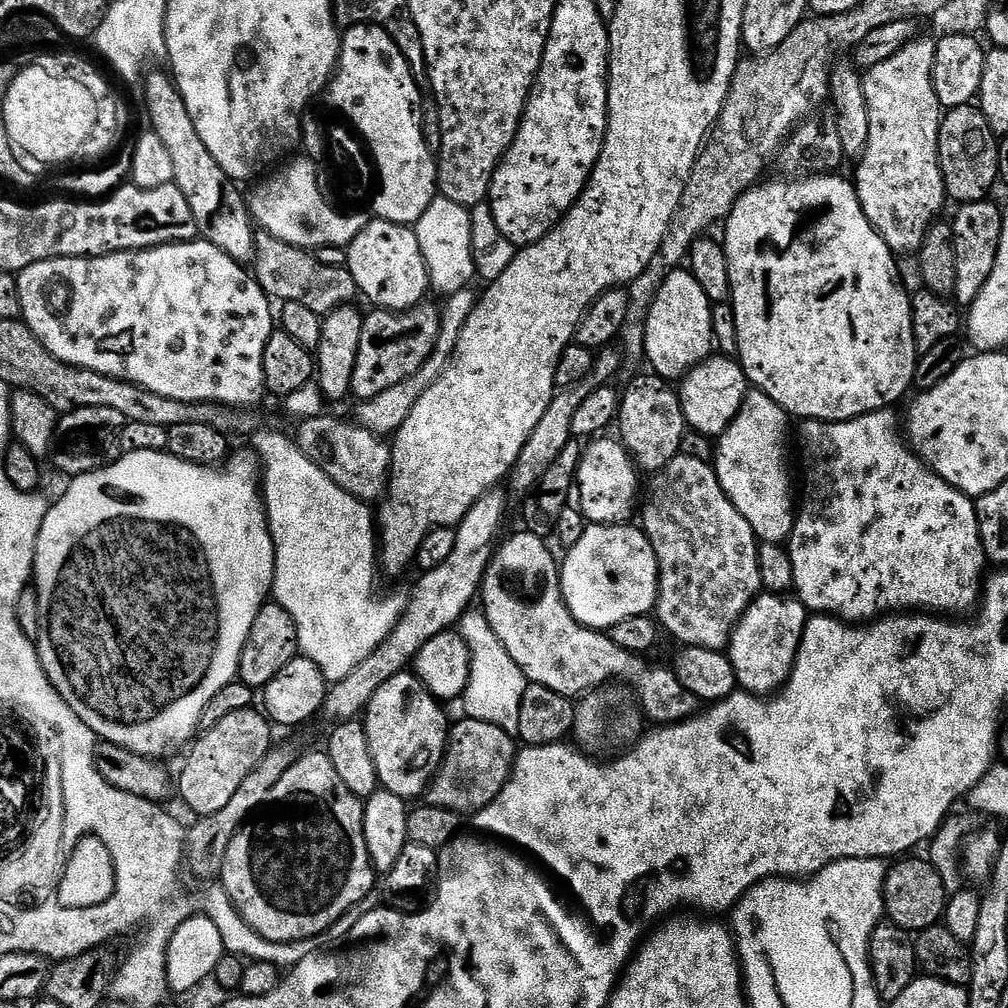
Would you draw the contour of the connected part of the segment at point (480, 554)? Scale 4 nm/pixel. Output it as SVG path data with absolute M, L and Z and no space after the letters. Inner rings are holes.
M497 486L491 492L485 492L464 515L464 519L456 528L456 541L450 558L446 558L442 566L429 568L423 573L424 577L417 582L416 589L412 592L412 600L410 596L399 623L384 639L382 646L378 646L378 650L374 650L374 654L370 654L366 662L362 662L353 672L346 674L346 678L335 681L329 687L328 697L325 698L322 709L323 719L332 720L333 725L357 719L367 709L374 694L378 694L378 686L390 682L390 678L405 671L410 661L420 653L422 646L430 642L430 638L459 625L461 616L473 607L472 599L475 596L477 599L481 591L484 575L494 555L500 523L508 512L508 500L504 497L502 489L503 487Z

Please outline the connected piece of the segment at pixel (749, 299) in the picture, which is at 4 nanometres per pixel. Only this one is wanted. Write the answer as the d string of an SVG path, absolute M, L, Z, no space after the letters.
M812 174L812 175L809 175L809 176L808 176L808 177L807 177L807 178L800 178L800 179L804 179L804 180L796 180L796 181L794 181L794 182L793 182L793 184L764 184L764 183L761 183L761 184L760 184L760 185L759 185L759 186L753 186L753 187L751 187L751 188L749 188L749 189L748 189L748 191L746 191L746 192L743 192L743 194L742 194L742 195L741 195L741 196L739 196L739 198L738 198L738 199L736 199L736 204L735 204L735 206L733 206L733 208L732 208L732 213L731 213L731 214L730 214L730 215L728 215L728 219L727 219L727 221L726 221L726 223L725 223L725 224L724 224L724 225L723 225L723 228L724 228L724 227L725 227L725 228L724 228L724 238L723 238L723 237L722 237L722 245L723 245L723 250L724 250L724 252L725 252L725 256L726 256L726 258L727 258L727 259L728 259L728 266L729 266L729 286L730 286L730 288L731 288L731 299L730 299L730 303L731 303L731 306L732 306L732 309L733 309L733 310L734 310L734 322L735 322L735 323L736 323L736 329L737 329L737 330L738 330L738 346L737 346L737 347L736 347L736 349L735 349L735 351L736 351L736 352L737 352L737 353L738 353L738 363L739 363L739 365L740 365L740 367L741 367L741 368L743 368L743 369L744 369L744 375L745 375L745 376L747 376L747 378L748 378L748 383L749 383L749 385L751 385L751 387L752 387L752 388L753 388L753 389L756 389L756 390L759 390L759 391L762 391L762 392L765 392L765 393L766 393L766 395L768 395L768 396L769 396L769 397L770 397L770 398L774 398L774 402L778 402L778 406L782 406L782 407L783 407L783 408L784 408L784 411L785 411L785 412L787 412L787 413L788 413L788 415L789 415L789 417L792 417L792 418L796 418L796 416L800 416L800 417L799 417L799 418L803 418L803 419L804 419L804 420L827 420L827 421L829 421L829 422L839 422L839 421L841 421L841 420L853 420L853 419L854 419L854 417L855 417L855 416L867 416L867 415L869 415L869 414L876 414L876 413L879 413L879 412L880 412L880 411L881 411L881 410L884 410L884 407L886 407L886 406L887 406L887 404L892 404L892 403L894 403L894 402L895 402L895 400L900 400L900 399L902 399L902 398L903 398L903 396L904 396L904 391L906 391L906 390L907 390L907 388L909 388L909 389L911 389L911 388L912 388L912 387L913 387L913 383L912 383L912 379L913 379L913 378L914 378L914 370L915 370L915 369L916 369L916 361L917 361L917 359L918 359L918 353L917 353L917 350L916 350L916 339L915 339L915 338L914 338L914 330L913 330L913 329L912 329L912 302L911 302L911 299L910 299L910 293L908 293L908 292L907 292L907 290L905 290L905 288L904 288L904 287L903 287L903 286L902 286L902 282L901 282L901 281L900 281L900 279L899 279L899 278L898 278L898 266L897 266L897 265L896 265L896 256L895 256L895 255L894 255L894 253L893 253L893 251L892 251L892 249L891 249L891 248L889 248L889 247L888 247L888 243L887 243L887 242L886 242L886 241L884 241L884 239L882 239L882 238L881 238L881 237L880 237L880 235L879 235L879 234L877 234L877 233L876 233L876 228L875 228L875 227L874 227L874 226L873 226L873 225L872 225L872 224L871 224L871 222L869 222L869 220L868 220L868 219L867 219L867 218L866 218L866 214L865 214L865 213L864 213L864 211L863 211L863 210L862 210L862 206L861 206L861 205L860 205L860 199L859 199L859 198L858 198L858 194L857 194L857 193L856 193L856 189L855 189L855 187L854 187L854 184L853 184L853 181L852 181L852 180L851 180L851 179L848 179L848 180L843 180L843 178L842 178L842 177L840 177L840 174Z

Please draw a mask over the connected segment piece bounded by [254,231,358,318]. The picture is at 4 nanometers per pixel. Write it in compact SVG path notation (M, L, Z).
M266 231L257 235L255 264L254 275L269 298L284 304L302 302L302 306L314 310L314 314L321 318L351 305L354 301L352 299L358 296L356 283L347 267L322 265L311 251L295 248L293 244L282 242L277 236L272 236Z

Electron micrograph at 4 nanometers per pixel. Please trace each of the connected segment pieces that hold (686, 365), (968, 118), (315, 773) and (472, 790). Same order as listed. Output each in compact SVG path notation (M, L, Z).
M688 270L669 272L662 290L654 298L644 324L644 354L651 371L661 380L683 381L684 377L714 352L712 339L712 310L714 304Z
M963 104L957 108L947 109L940 121L938 138L938 158L944 179L944 191L960 204L969 204L972 200L982 200L998 184L998 137L979 107Z
M327 751L301 755L274 786L271 799L236 833L226 850L222 881L227 899L232 901L240 917L264 940L285 944L295 940L312 940L325 930L350 906L358 906L370 890L377 887L378 873L366 850L364 837L364 806L350 790L330 762Z
M457 720L448 733L448 747L436 775L432 777L423 803L449 808L461 814L475 814L484 808L506 786L512 777L518 744L498 726L481 720Z

